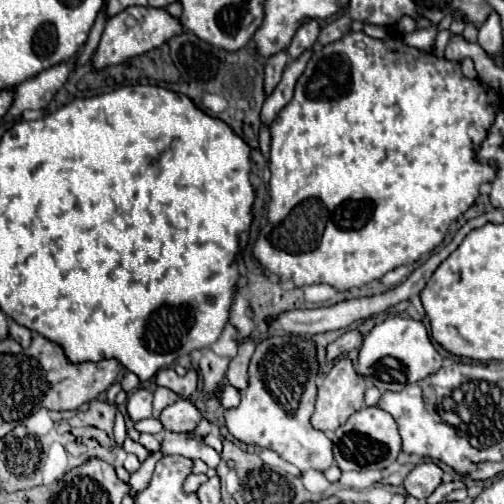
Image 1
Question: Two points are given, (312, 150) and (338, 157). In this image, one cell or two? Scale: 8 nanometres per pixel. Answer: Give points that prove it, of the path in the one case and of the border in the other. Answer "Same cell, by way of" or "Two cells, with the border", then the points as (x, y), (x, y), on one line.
Same cell, by way of (324, 162)

